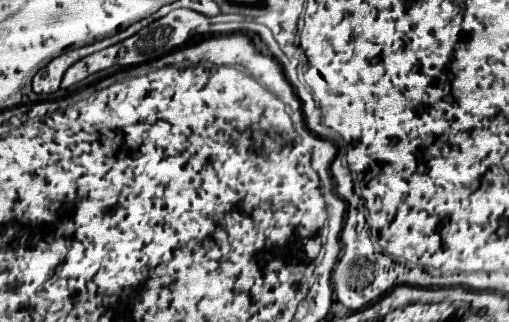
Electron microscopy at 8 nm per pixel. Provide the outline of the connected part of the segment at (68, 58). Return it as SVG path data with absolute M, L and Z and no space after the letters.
M101 40L101 42L95 42L91 46L81 46L81 48L75 48L75 50L67 50L65 54L57 56L55 60L51 60L51 64L47 64L47 68L41 68L35 78L33 78L33 92L37 94L53 94L59 90L59 84L61 84L61 78L65 74L65 70L69 66L73 66L75 62L79 62L81 58L101 50L101 48L107 48L111 42L109 40Z

